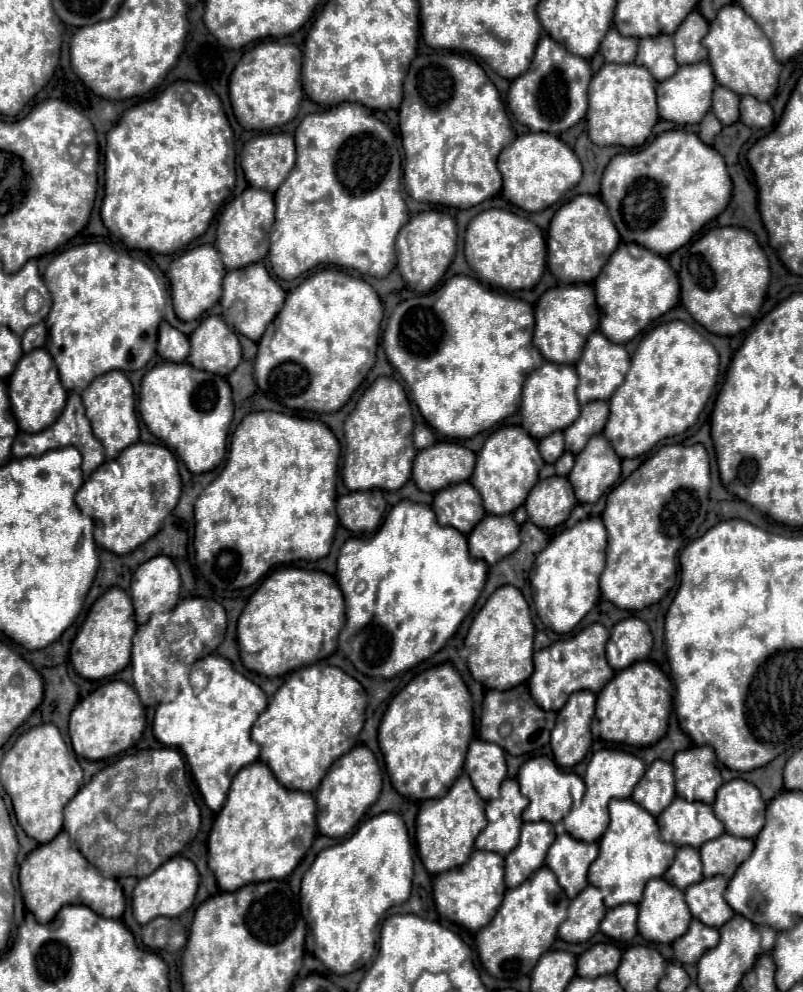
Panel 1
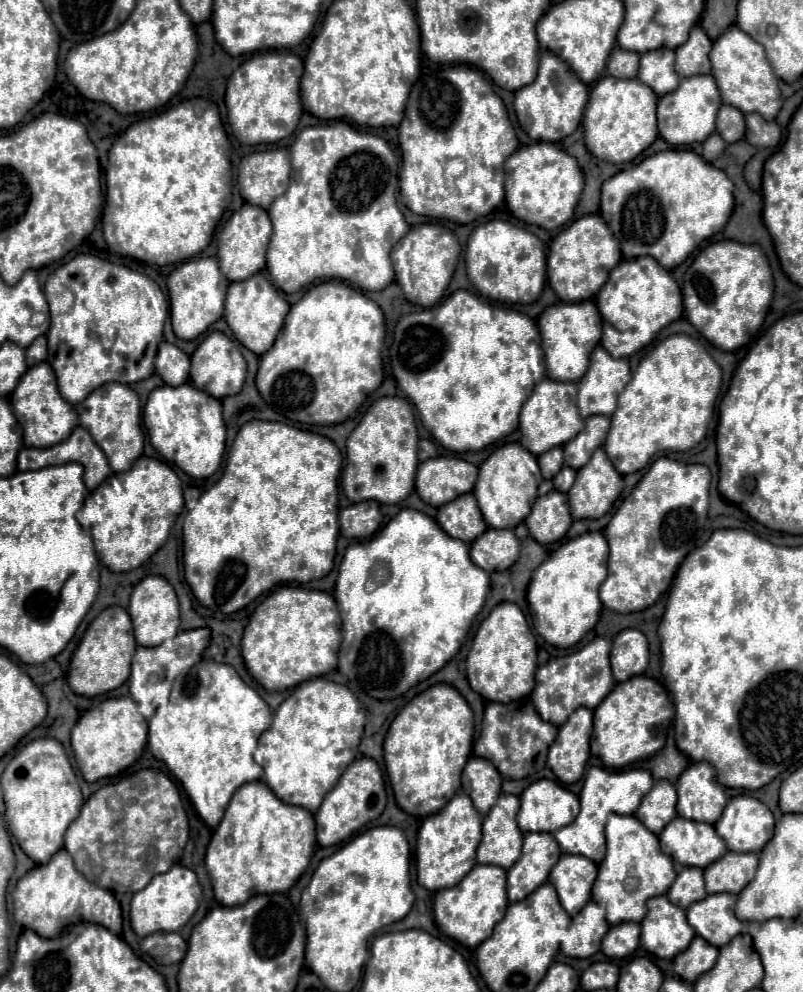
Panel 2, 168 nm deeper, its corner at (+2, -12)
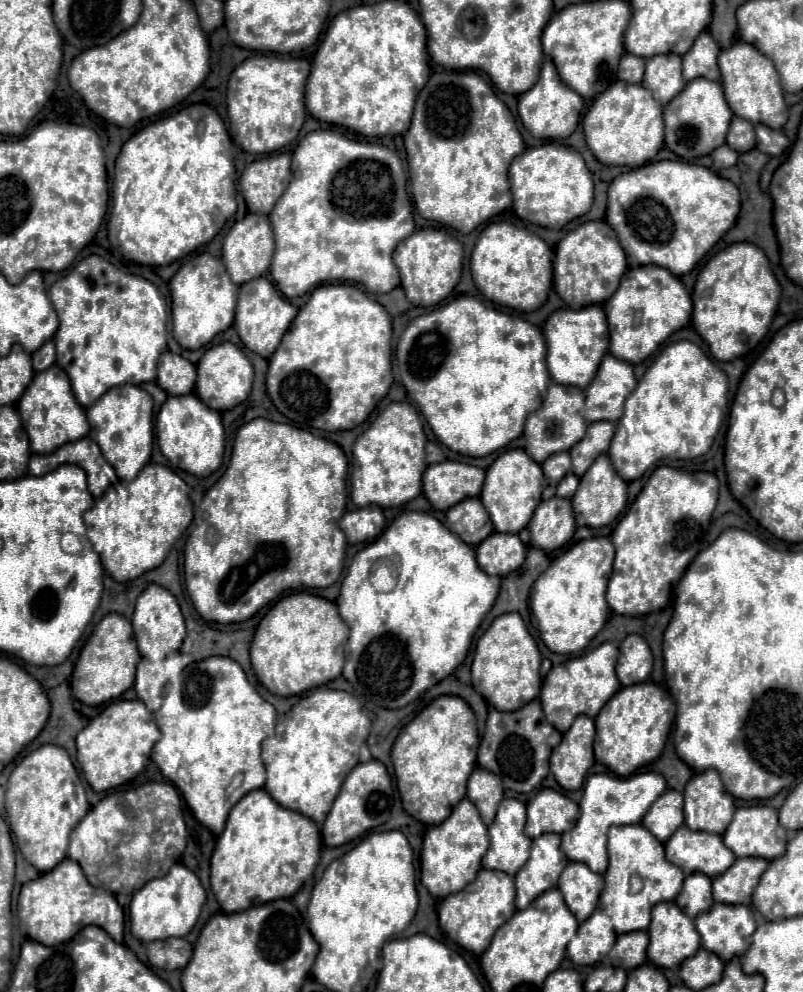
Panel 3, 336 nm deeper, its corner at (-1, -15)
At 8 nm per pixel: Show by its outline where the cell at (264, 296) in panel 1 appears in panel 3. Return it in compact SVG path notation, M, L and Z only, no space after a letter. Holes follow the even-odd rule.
M256 278L238 288L238 304L236 304L236 318L234 328L246 348L260 354L262 358L270 358L272 352L278 348L284 332L288 330L290 322L298 314L298 308L292 306L266 278Z

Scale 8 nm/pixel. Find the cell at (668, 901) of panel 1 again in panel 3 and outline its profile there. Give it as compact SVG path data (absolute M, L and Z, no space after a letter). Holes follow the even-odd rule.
M660 902L652 908L652 922L648 928L650 944L648 944L648 958L660 968L676 968L686 960L686 956L692 956L700 948L700 936L694 928L692 918L688 918L674 902Z

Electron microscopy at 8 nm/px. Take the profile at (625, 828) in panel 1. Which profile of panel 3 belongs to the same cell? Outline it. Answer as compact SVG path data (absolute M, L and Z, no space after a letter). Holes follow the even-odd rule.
M642 824L612 826L608 832L610 866L604 872L604 890L600 894L600 908L610 916L618 934L632 930L646 930L650 926L650 910L654 904L674 900L682 888L684 872L670 864L664 856L664 844L658 842Z

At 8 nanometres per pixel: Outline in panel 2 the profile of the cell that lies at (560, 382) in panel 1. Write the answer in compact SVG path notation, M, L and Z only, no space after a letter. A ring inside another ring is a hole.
M543 379L539 385L535 385L533 395L527 399L527 403L521 409L521 419L519 419L519 429L521 429L521 445L531 451L533 455L541 455L547 449L561 447L571 437L575 437L584 427L583 417L577 407L577 395L579 387L577 382L551 381Z

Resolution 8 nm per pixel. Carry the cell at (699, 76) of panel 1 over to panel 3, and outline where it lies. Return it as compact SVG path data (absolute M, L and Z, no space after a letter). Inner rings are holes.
M698 78L686 84L686 88L664 108L666 126L666 146L678 156L692 160L710 154L714 148L726 142L726 132L732 120L730 106L726 104L720 82Z

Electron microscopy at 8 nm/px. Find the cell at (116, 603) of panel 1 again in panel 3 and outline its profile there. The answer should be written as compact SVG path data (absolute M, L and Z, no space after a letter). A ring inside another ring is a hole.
M106 614L94 628L84 650L78 656L74 674L72 674L72 694L88 706L100 706L112 698L118 698L134 684L136 664L140 652L134 644L134 630L122 614Z

